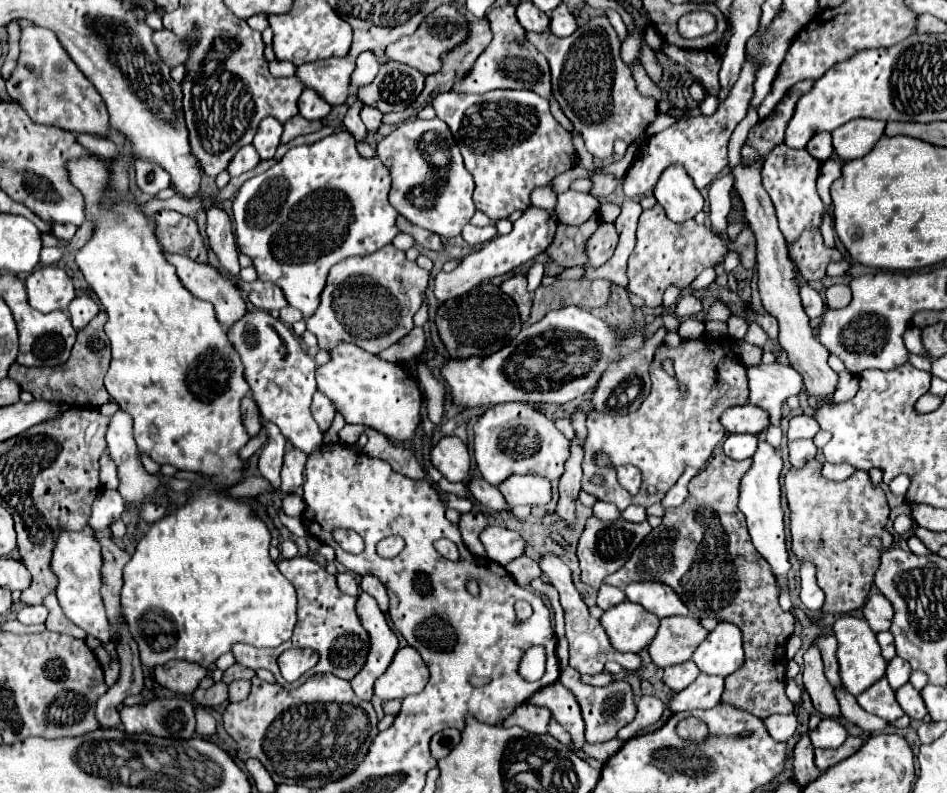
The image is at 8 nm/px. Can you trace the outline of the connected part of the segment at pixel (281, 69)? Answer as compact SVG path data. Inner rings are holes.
M275 59L275 61L269 63L269 71L275 77L293 77L295 71L297 71L297 67L293 63L289 63L289 61L277 61Z

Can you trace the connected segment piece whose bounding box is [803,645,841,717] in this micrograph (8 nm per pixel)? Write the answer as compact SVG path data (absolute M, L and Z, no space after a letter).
M811 645L805 653L803 683L805 683L805 689L811 695L811 701L819 713L823 713L825 717L839 717L841 715L833 685L827 681L827 677L823 673L823 661L821 661L819 649L815 649L815 645Z

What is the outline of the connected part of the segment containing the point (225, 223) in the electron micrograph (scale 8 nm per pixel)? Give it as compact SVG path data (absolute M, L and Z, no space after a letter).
M211 207L207 211L207 237L209 237L209 245L211 245L213 253L217 255L217 259L225 267L225 271L229 275L237 277L241 267L237 261L239 251L235 245L233 227L231 227L229 215L219 207Z

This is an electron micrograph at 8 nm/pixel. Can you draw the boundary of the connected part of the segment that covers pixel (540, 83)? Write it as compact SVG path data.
M499 5L487 11L487 21L491 23L493 41L491 45L479 55L471 71L453 87L455 93L487 93L493 89L531 89L541 97L551 95L551 77L547 59L525 41L525 29L519 25L515 17L515 5Z

